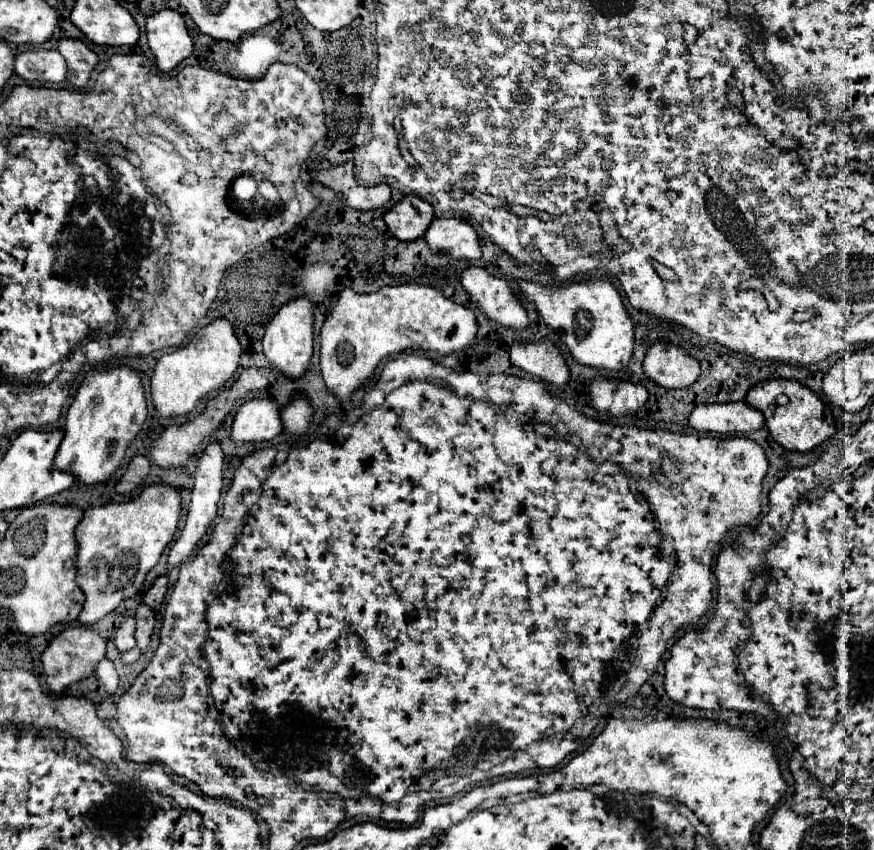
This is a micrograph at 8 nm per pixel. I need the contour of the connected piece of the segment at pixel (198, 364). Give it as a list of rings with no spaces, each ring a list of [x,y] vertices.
[[[216,319],[200,329],[188,345],[162,355],[150,379],[152,403],[160,417],[184,417],[192,413],[204,397],[220,389],[234,375],[240,363],[240,351],[242,347],[232,325],[226,319]]]

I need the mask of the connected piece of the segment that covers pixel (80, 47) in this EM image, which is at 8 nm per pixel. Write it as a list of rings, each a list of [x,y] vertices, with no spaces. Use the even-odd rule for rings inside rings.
[[[62,39],[58,43],[58,51],[68,65],[66,81],[74,87],[84,87],[90,79],[92,69],[98,63],[98,55],[92,49],[88,49],[80,39]]]

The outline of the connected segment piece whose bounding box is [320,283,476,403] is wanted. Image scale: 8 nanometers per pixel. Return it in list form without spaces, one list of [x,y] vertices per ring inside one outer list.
[[[406,283],[398,287],[382,287],[370,295],[356,295],[354,289],[344,289],[332,313],[326,317],[320,331],[320,371],[328,391],[346,403],[362,385],[370,383],[378,363],[384,357],[398,355],[402,351],[434,351],[440,355],[462,353],[470,347],[476,337],[476,317],[470,309],[446,299],[440,291],[416,283]]]

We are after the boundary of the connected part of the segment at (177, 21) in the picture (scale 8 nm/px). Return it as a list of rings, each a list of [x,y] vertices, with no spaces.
[[[164,9],[146,17],[148,47],[156,57],[160,71],[172,71],[182,59],[192,53],[192,37],[178,11]]]

